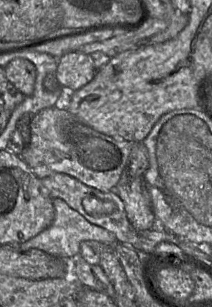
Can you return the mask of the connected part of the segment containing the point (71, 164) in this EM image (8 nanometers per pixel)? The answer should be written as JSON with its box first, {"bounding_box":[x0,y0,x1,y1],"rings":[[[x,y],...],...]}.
{"bounding_box":[20,105,132,192],"rings":[[[63,105],[32,115],[31,139],[20,158],[41,180],[56,173],[69,175],[101,192],[115,191],[130,156],[132,143],[115,139],[79,122]]]}

